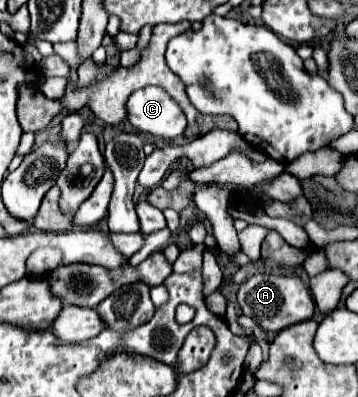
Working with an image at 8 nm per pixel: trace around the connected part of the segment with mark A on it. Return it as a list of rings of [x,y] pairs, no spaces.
[[[275,273],[253,275],[251,279],[247,279],[239,287],[237,305],[239,305],[243,315],[257,321],[261,325],[261,329],[265,329],[265,331],[281,331],[289,325],[307,321],[307,319],[311,319],[311,315],[315,311],[315,305],[313,305],[313,299],[309,295],[307,285],[295,273],[287,273],[287,275],[275,275]]]

